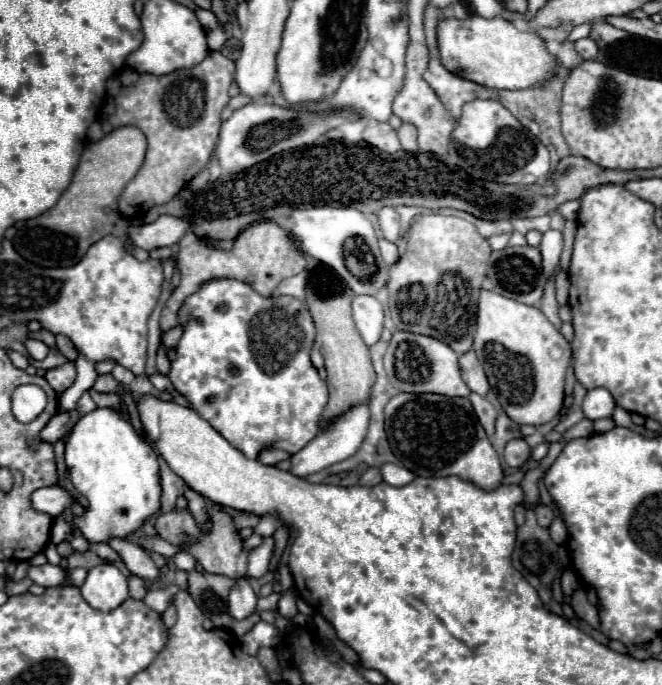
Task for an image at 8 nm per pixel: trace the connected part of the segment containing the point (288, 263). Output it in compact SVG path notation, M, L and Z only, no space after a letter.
M261 222L261 224L253 224L253 226L245 228L243 232L239 232L231 250L215 250L215 248L203 246L203 244L199 244L199 238L195 234L191 234L191 232L185 234L179 242L177 266L181 272L181 282L173 290L171 298L167 300L167 304L163 308L163 314L161 314L163 332L177 326L177 310L181 308L183 300L189 294L193 294L203 282L207 282L211 278L237 278L237 280L243 280L243 282L255 286L255 290L259 290L259 294L271 296L283 278L295 276L307 268L307 258L297 248L297 242L293 240L291 234L287 234L287 230L283 230L275 222Z

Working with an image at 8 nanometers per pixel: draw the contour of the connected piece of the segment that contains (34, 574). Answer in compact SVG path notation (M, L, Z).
M43 564L43 566L29 566L27 578L31 578L35 584L49 588L49 586L61 586L67 580L67 574L61 566Z

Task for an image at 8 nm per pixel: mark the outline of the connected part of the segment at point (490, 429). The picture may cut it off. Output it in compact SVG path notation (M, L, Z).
M471 394L469 396L471 404L473 404L473 410L481 422L481 426L485 428L487 436L493 436L495 432L495 416L497 416L497 410L491 406L491 402L479 394Z

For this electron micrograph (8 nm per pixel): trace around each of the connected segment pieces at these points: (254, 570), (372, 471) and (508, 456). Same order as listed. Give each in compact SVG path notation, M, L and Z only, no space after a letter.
M265 540L259 548L253 548L253 550L251 550L251 554L249 554L249 568L247 568L247 576L261 578L261 576L267 572L267 568L269 568L271 552L273 552L273 542L271 542L271 540Z
M367 468L367 470L361 474L361 478L359 478L359 486L367 486L367 488L377 486L379 482L381 482L379 468Z
M521 438L509 440L507 446L505 446L505 462L507 462L507 466L519 468L527 460L529 460L529 446L527 446L527 442L521 440Z

